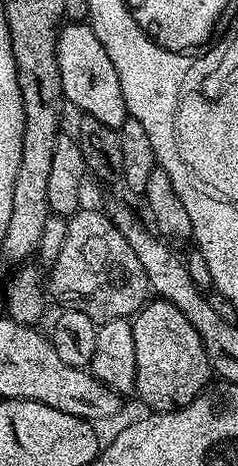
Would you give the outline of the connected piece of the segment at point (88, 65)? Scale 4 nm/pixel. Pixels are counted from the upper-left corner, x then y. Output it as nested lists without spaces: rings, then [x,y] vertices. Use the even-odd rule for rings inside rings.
[[[72,20],[61,25],[58,31],[58,68],[62,72],[62,92],[64,101],[69,107],[77,106],[81,115],[102,120],[110,128],[119,130],[120,125],[129,118],[126,100],[122,100],[122,84],[118,84],[118,72],[114,72],[114,64],[110,64],[110,56],[106,56],[106,48],[98,41],[98,36],[83,21]]]

